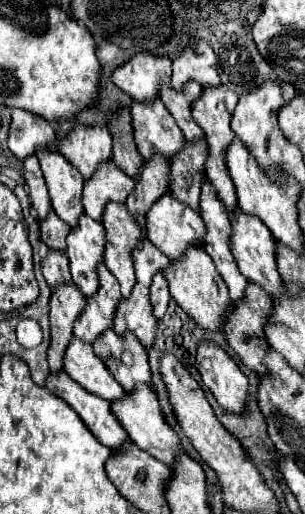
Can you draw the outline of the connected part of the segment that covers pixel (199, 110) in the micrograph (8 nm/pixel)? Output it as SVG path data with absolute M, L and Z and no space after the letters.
M221 85L219 89L203 89L203 97L199 101L195 101L195 107L193 107L193 117L203 127L205 135L207 135L207 145L209 145L207 179L211 181L211 185L215 185L215 191L219 193L219 199L223 201L229 217L231 217L231 209L237 205L237 193L235 193L235 185L233 185L233 179L231 179L229 169L227 169L225 149L229 147L229 143L235 137L233 131L229 129L229 123L231 123L231 113L233 113L233 109L237 105L237 99L239 99L239 95L235 95L225 85Z

